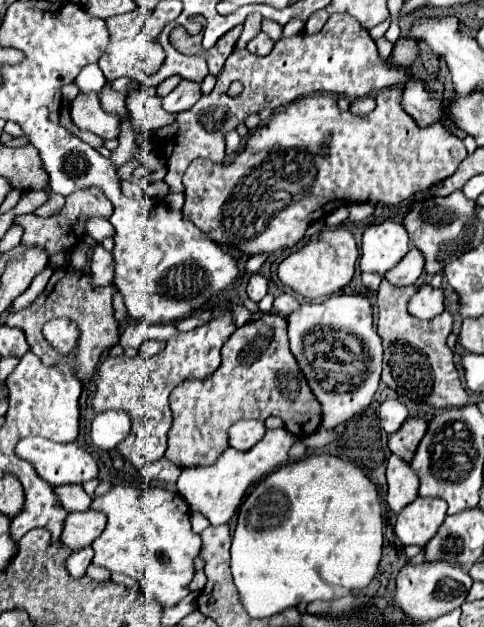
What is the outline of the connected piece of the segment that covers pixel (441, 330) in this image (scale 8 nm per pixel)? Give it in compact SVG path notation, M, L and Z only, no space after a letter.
M386 279L380 283L378 301L378 335L384 341L384 375L382 381L394 389L398 395L412 401L424 401L438 411L448 407L464 407L468 393L458 377L456 365L452 361L452 351L446 345L446 337L452 331L452 315L442 313L434 321L412 319L406 311L408 299L418 291L414 285L394 287Z

